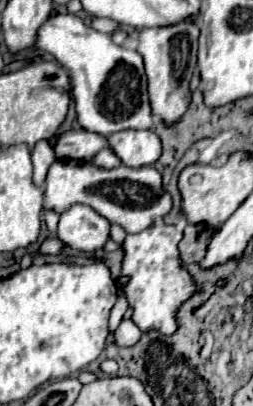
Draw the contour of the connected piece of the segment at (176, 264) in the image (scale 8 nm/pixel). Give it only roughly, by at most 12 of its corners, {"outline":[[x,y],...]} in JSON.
{"outline":[[161,223],[123,241],[119,275],[143,333],[173,335],[199,291]]}

